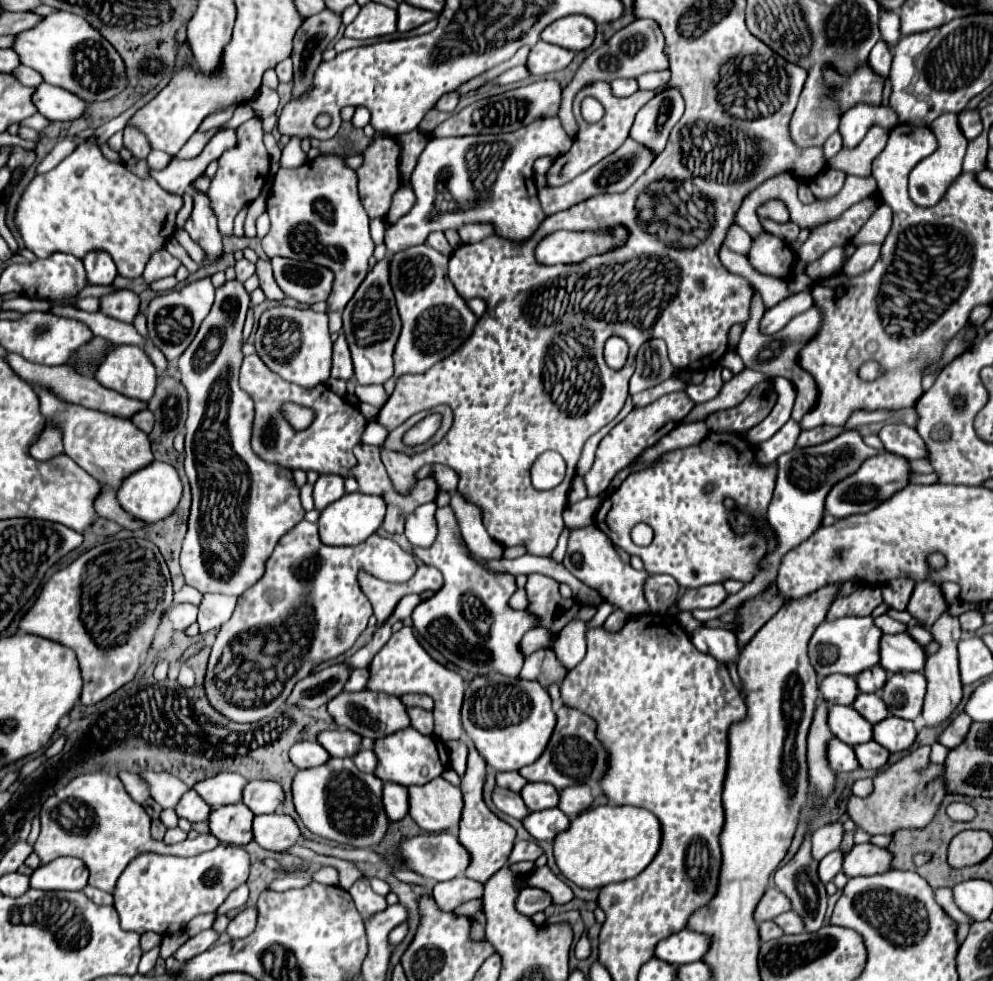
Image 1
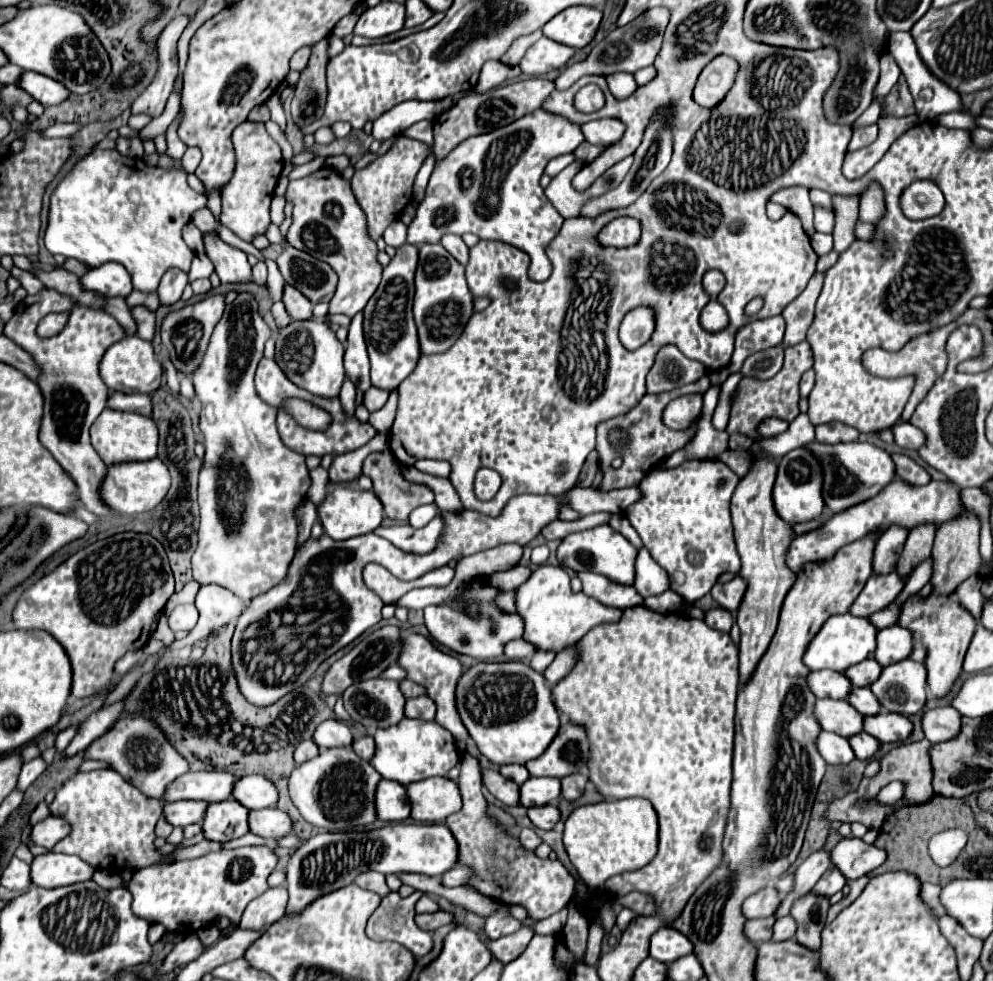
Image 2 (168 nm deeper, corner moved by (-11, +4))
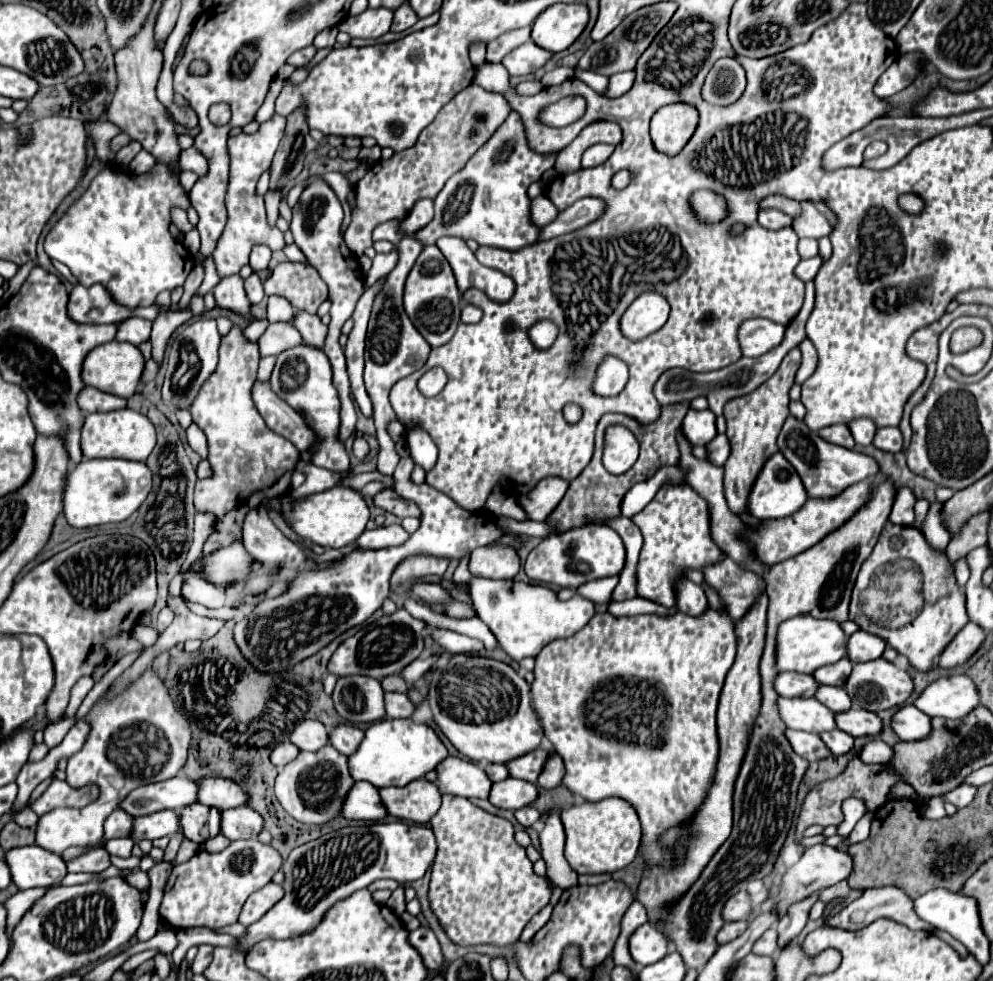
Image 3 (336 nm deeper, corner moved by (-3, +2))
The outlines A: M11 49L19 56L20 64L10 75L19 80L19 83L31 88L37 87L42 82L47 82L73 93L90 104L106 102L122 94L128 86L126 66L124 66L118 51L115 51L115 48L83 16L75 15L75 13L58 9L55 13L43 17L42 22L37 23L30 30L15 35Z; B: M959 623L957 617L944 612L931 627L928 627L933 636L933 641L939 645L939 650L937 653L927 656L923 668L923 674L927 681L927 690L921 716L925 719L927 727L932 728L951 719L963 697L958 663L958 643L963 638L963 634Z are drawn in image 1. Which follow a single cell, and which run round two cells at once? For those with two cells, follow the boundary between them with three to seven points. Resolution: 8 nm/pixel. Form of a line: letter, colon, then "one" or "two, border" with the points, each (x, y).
A: two, border (19, 64), (24, 64), (36, 70), (41, 75), (43, 81)
B: one

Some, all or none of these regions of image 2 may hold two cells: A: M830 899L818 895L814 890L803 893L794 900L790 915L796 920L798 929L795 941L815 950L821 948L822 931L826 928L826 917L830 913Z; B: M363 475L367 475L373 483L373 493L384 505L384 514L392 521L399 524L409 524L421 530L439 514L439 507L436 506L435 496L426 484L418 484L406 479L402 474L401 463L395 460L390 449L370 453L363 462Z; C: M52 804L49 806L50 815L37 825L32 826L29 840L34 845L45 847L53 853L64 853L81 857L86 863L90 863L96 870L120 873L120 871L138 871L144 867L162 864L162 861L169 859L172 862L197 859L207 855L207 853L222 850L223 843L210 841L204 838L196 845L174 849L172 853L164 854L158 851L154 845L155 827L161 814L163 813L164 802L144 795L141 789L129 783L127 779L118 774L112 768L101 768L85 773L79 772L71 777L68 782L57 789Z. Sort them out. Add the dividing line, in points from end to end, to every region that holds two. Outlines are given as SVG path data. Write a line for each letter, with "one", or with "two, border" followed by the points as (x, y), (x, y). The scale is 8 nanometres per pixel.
A: one
B: two, border (434, 502), (422, 504), (414, 508), (409, 513), (409, 523)
C: two, border (51, 814), (61, 817), (69, 827), (67, 834), (51, 850)

